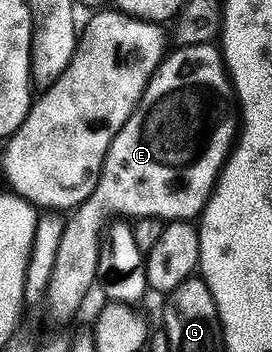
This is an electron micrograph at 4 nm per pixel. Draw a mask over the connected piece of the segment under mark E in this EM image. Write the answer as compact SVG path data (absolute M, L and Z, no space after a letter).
M216 44L187 45L176 51L178 53L170 52L157 68L141 101L113 140L91 199L84 201L65 222L51 288L52 304L57 304L61 309L79 308L85 293L91 292L93 287L95 289L103 234L114 219L158 217L166 223L192 222L200 218L213 196L217 178L221 176L225 162L229 160L239 133L239 121L235 116L235 94L225 68L224 56Z

